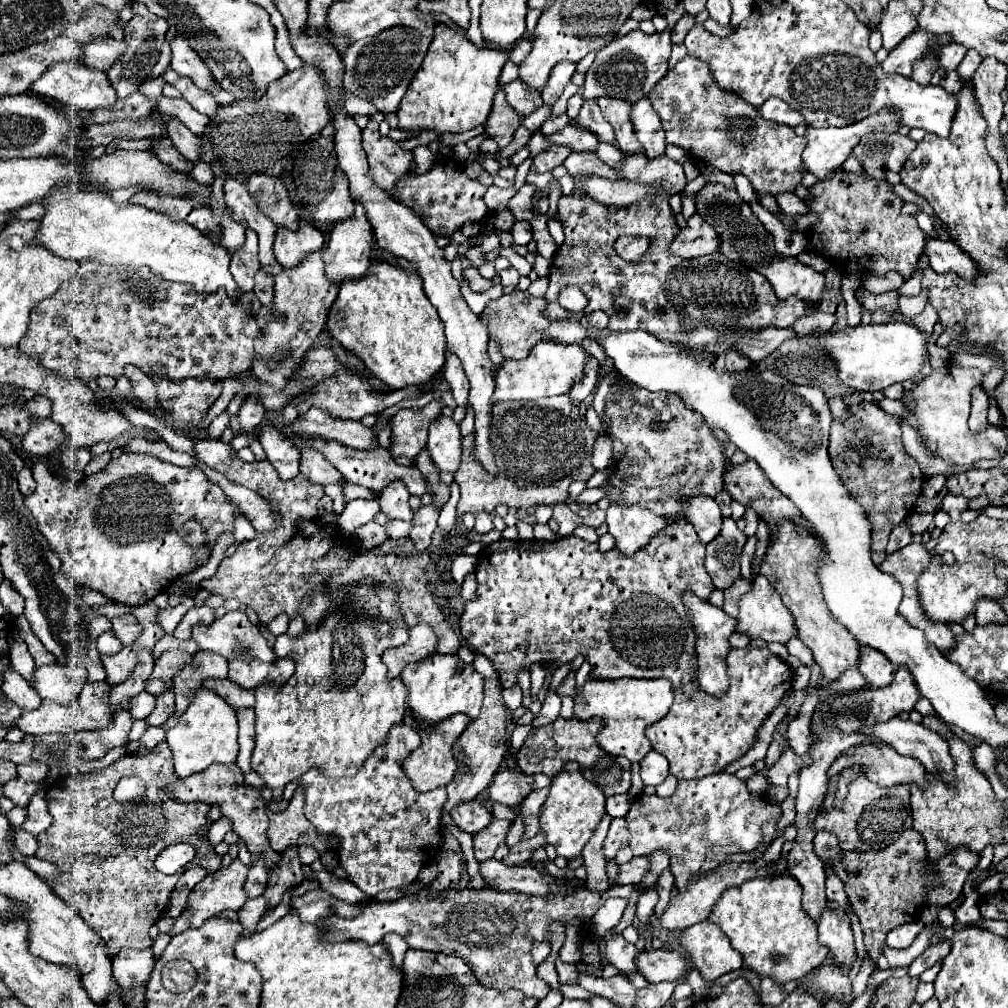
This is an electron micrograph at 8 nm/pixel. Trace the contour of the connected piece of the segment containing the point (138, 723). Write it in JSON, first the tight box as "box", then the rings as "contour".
{"box":[128,720,149,742],"contour":[[[134,720],[132,728],[128,735],[128,742],[130,741],[137,741],[139,740],[143,734],[145,733],[145,730],[149,727],[148,723],[146,723],[146,720]]]}

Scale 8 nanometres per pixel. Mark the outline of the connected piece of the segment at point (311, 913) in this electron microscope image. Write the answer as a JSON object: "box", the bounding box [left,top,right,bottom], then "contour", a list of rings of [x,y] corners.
{"box":[290,889,334,923],"contour":[[[324,889],[308,891],[302,897],[292,897],[290,909],[296,909],[300,915],[300,921],[306,921],[306,923],[316,923],[318,919],[334,911],[330,907],[330,893]]]}

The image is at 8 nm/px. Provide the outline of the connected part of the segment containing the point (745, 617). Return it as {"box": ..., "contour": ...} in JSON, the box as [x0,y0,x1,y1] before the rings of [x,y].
{"box":[736,575,798,643],"contour":[[[762,575],[754,577],[754,587],[740,597],[738,607],[740,607],[738,625],[736,625],[738,633],[744,633],[744,635],[748,635],[752,639],[764,639],[766,643],[772,643],[772,641],[774,643],[786,643],[788,639],[798,635],[790,611],[786,609],[786,605],[782,603],[782,599],[774,591],[774,587]]]}

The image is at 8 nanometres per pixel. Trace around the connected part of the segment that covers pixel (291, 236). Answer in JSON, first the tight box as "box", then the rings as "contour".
{"box":[274,223,324,267],"contour":[[[300,223],[298,231],[280,229],[276,233],[274,255],[278,263],[284,267],[300,265],[306,259],[306,255],[322,251],[322,249],[324,249],[324,237],[310,223]]]}

